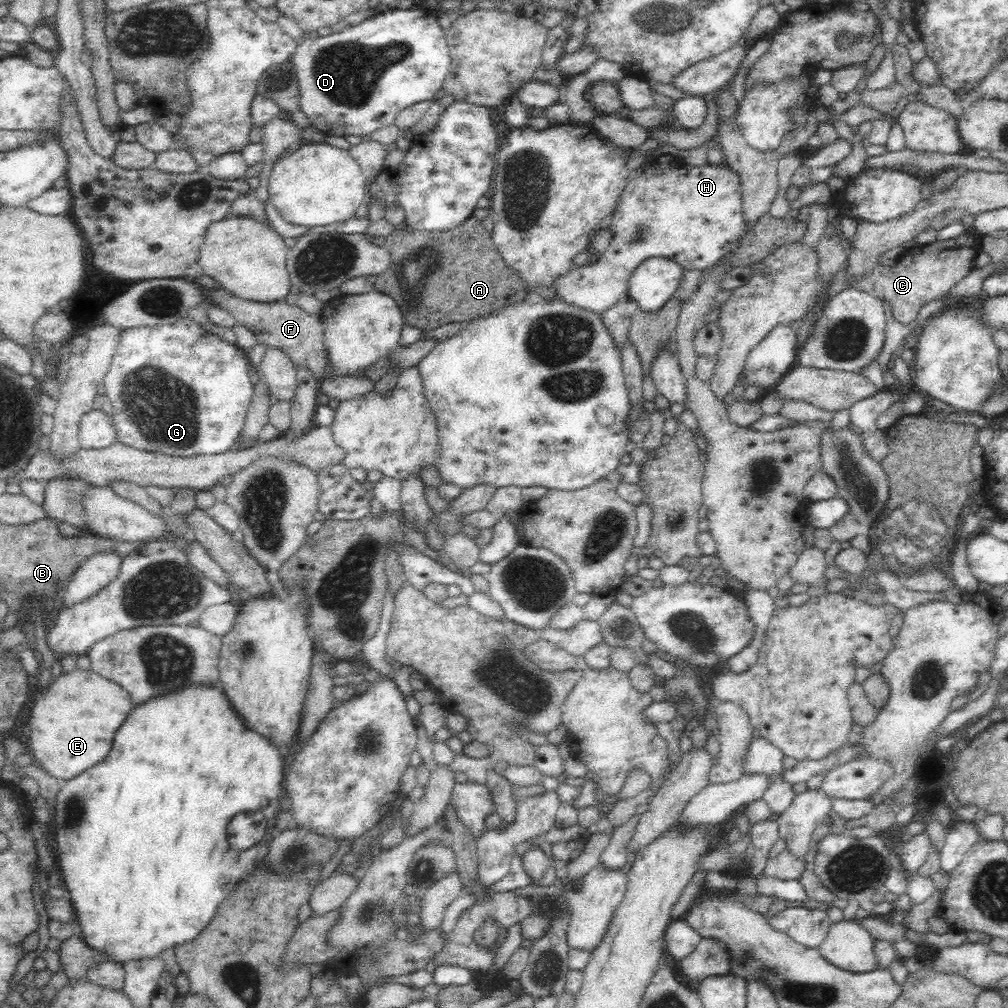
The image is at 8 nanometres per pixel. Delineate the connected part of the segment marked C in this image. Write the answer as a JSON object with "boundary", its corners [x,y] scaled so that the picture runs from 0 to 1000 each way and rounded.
{"boundary":[[[963,227],[942,238],[930,237],[919,243],[909,242],[906,246],[899,247],[887,262],[872,262],[863,273],[848,277],[845,286],[867,293],[873,298],[880,298],[889,319],[896,323],[903,321],[909,317],[917,302],[941,293],[941,289],[967,267],[967,254],[972,249],[971,238],[974,234],[976,232]]]}

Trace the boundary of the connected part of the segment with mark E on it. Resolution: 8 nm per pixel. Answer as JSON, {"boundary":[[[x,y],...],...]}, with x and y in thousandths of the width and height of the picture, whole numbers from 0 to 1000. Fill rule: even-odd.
{"boundary":[[[77,662],[67,669],[62,668],[60,673],[54,675],[46,687],[40,687],[34,695],[34,702],[27,719],[30,744],[32,744],[35,757],[50,771],[61,776],[78,770],[107,751],[115,725],[125,714],[127,706],[133,702],[127,687],[117,679],[103,674],[103,671],[89,664],[85,666]]]}

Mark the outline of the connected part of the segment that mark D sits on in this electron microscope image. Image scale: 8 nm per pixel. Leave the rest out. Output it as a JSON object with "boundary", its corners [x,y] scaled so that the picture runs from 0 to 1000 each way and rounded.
{"boundary":[[[413,5],[406,9],[386,9],[380,11],[379,14],[371,14],[363,20],[343,26],[339,32],[327,34],[327,36],[317,36],[317,38],[308,38],[308,40],[299,40],[295,46],[292,54],[290,54],[288,61],[292,63],[293,75],[297,81],[298,99],[297,105],[307,117],[308,123],[311,127],[322,132],[326,135],[361,135],[369,134],[371,129],[392,123],[393,115],[397,110],[400,110],[405,105],[419,100],[430,100],[431,93],[439,85],[440,78],[444,73],[447,65],[447,58],[445,55],[445,46],[441,31],[435,23],[434,13],[427,7],[419,7]]]}

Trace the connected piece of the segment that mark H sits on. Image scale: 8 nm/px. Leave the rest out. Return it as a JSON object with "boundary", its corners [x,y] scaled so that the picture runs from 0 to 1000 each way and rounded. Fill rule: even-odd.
{"boundary":[[[643,157],[631,170],[625,170],[623,182],[617,190],[603,227],[607,229],[605,244],[585,262],[570,265],[563,273],[557,273],[550,287],[553,296],[563,302],[597,312],[611,300],[624,297],[624,279],[634,262],[647,255],[659,255],[671,259],[680,268],[697,270],[710,263],[722,250],[726,249],[738,232],[740,219],[736,209],[736,184],[732,173],[725,168],[706,163],[682,165],[675,159],[655,166],[649,158]]]}

